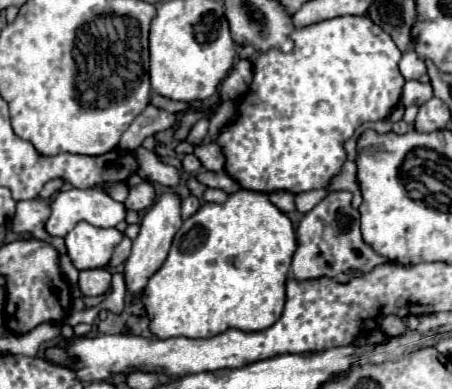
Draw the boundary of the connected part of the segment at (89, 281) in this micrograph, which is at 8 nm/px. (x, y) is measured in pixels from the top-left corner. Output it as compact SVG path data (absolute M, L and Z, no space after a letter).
M83 269L79 271L79 287L83 295L95 297L109 289L111 273L107 269Z

